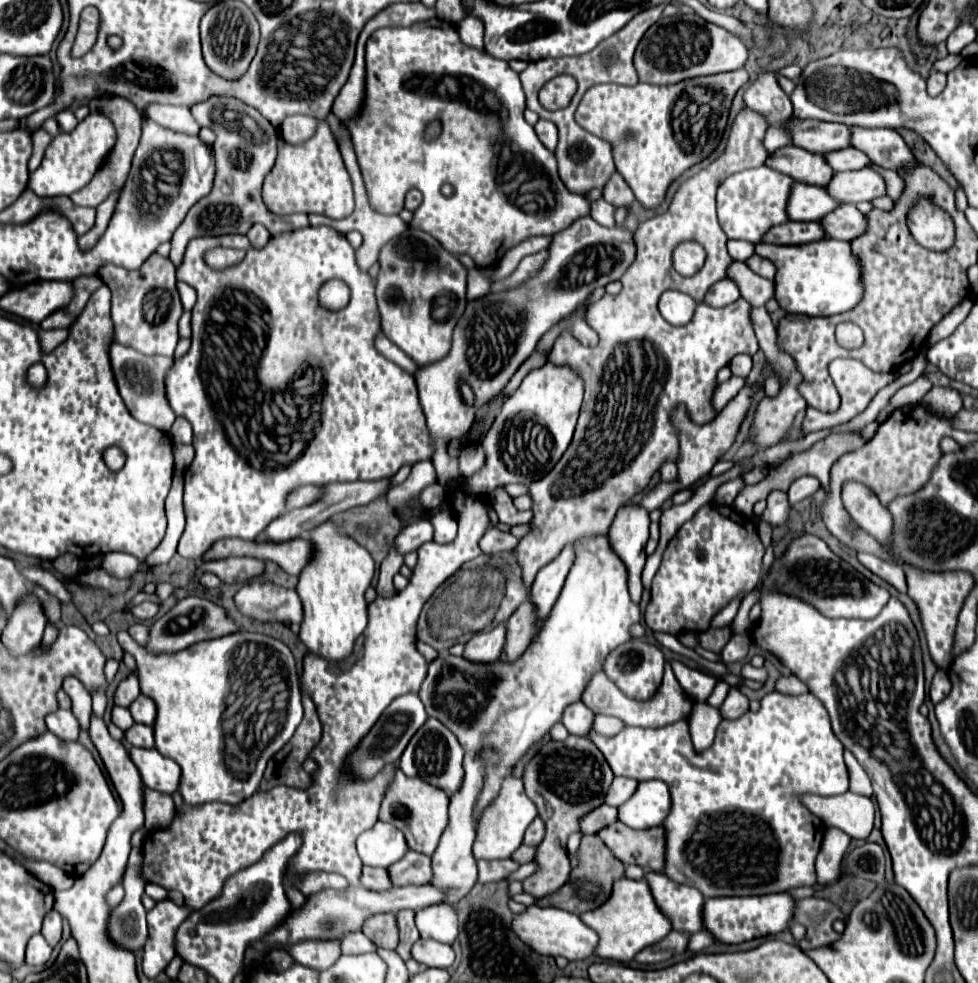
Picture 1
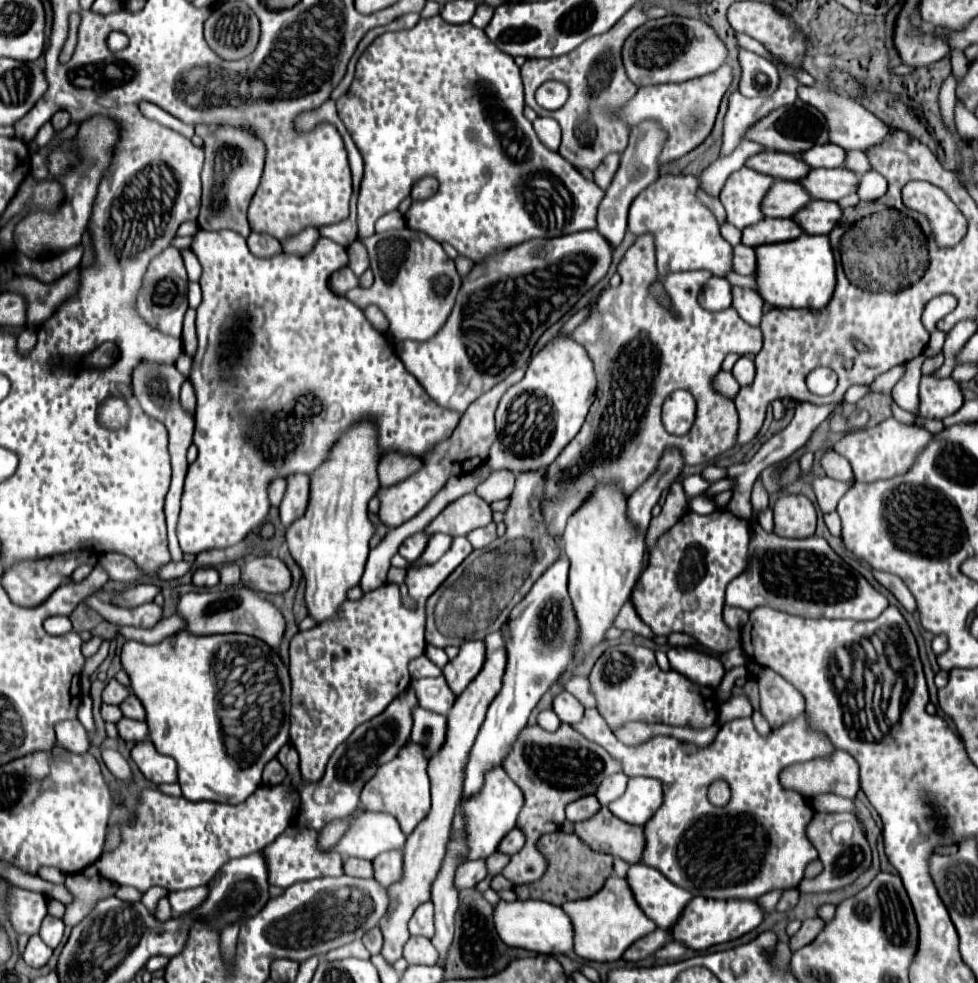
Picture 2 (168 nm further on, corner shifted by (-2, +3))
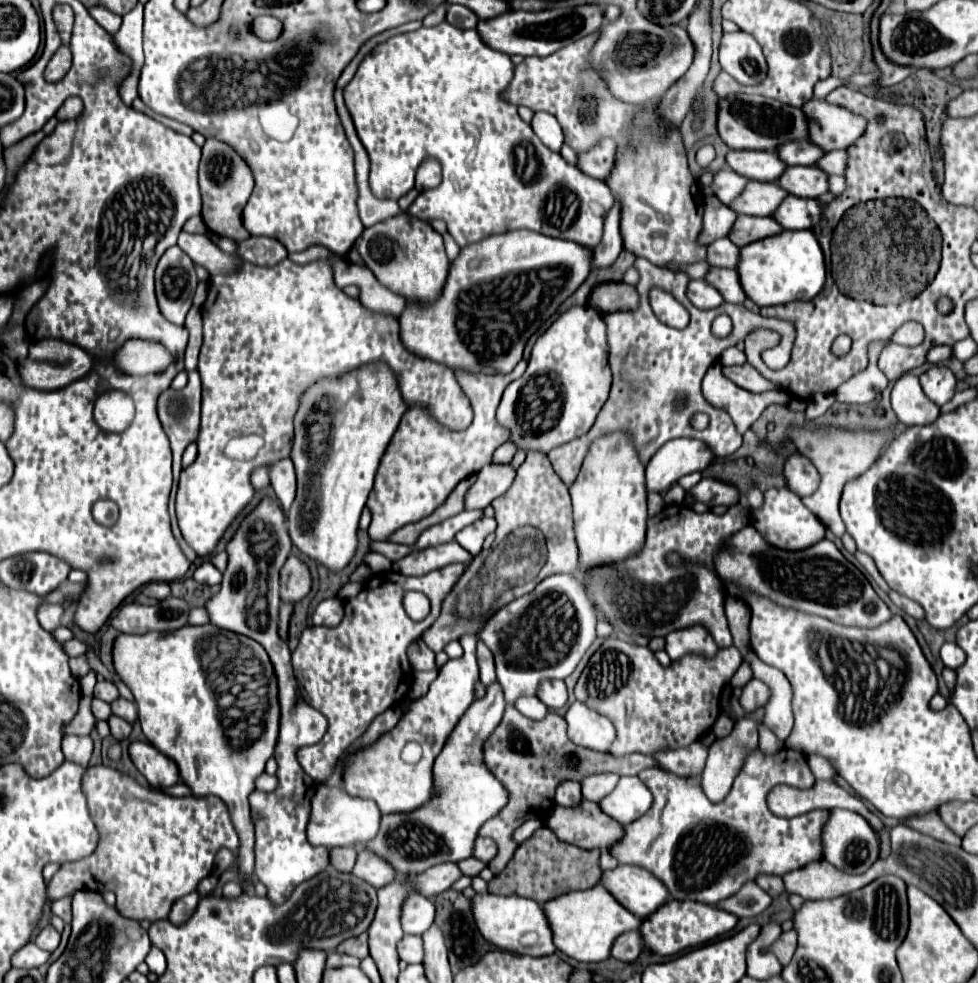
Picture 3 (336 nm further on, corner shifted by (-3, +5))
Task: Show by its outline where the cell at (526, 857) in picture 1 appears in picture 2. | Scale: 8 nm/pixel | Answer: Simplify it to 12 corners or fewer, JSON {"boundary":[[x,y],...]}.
{"boundary":[[493,853],[487,859],[487,867],[491,875],[503,871],[511,855]]}

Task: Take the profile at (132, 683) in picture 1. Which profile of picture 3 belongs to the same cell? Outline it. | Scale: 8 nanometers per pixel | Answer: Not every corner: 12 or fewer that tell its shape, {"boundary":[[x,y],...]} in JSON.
{"boundary":[[110,681],[94,687],[94,697],[112,703],[118,699],[118,689]]}

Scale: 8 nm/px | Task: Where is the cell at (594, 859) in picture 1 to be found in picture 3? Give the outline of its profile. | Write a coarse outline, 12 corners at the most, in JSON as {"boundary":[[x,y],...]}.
{"boundary":[[540,827],[488,893],[542,905],[594,887],[600,851]]}

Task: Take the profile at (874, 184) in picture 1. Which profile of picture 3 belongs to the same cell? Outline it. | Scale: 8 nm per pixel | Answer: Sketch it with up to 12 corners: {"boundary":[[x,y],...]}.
{"boundary":[[788,166],[778,185],[796,197],[828,191],[826,173]]}

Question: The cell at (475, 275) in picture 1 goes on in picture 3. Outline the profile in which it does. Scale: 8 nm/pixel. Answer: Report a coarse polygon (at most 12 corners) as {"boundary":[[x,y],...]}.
{"boundary":[[449,233],[443,235],[446,254],[453,261],[460,253],[460,247]]}

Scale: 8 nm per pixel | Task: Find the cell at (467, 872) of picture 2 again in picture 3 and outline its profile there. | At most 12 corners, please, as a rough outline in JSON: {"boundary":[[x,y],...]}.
{"boundary":[[456,863],[416,875],[420,895],[434,897],[462,877]]}

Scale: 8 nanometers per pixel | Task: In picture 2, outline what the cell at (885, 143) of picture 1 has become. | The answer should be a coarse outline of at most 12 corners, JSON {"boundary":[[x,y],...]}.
{"boundary":[[799,85],[801,101],[827,117],[835,145],[867,151],[891,133],[861,103],[823,85]]}

